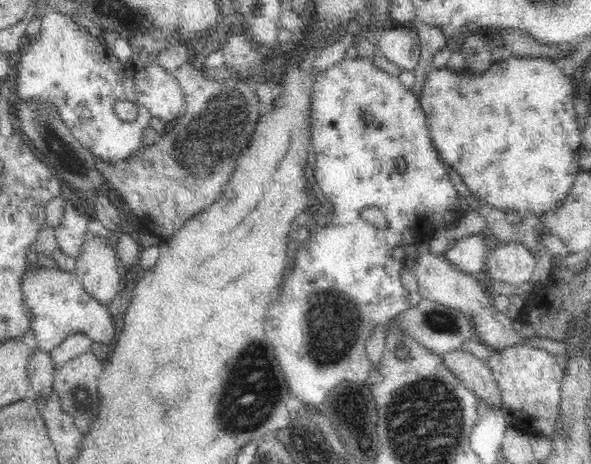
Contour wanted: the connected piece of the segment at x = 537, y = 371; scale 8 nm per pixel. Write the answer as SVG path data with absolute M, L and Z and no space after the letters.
M527 344L511 345L501 350L491 350L491 356L483 362L493 371L493 377L501 389L503 412L506 416L519 412L523 428L531 426L537 436L551 440L555 435L565 439L569 434L570 420L564 415L560 418L560 386L565 378L563 368L557 357L545 349Z

